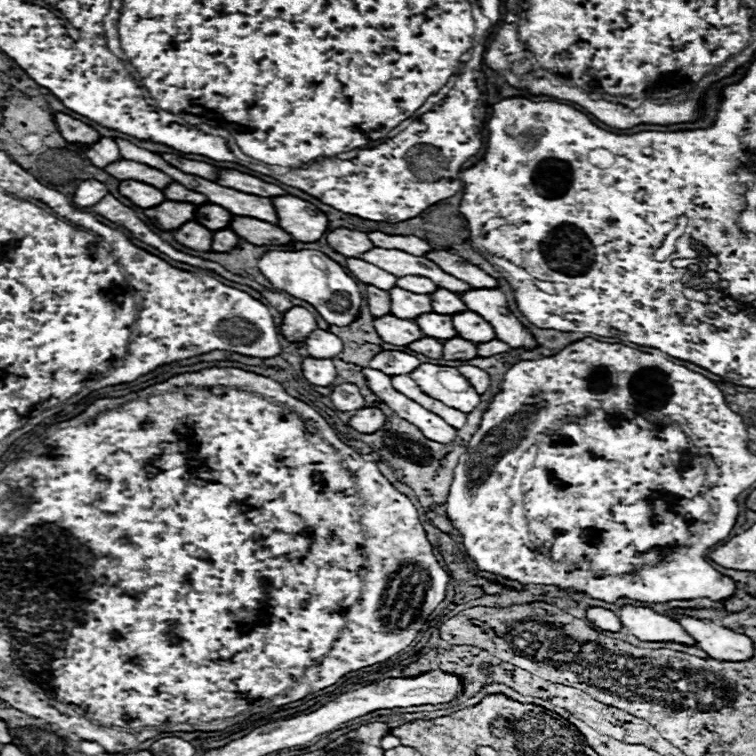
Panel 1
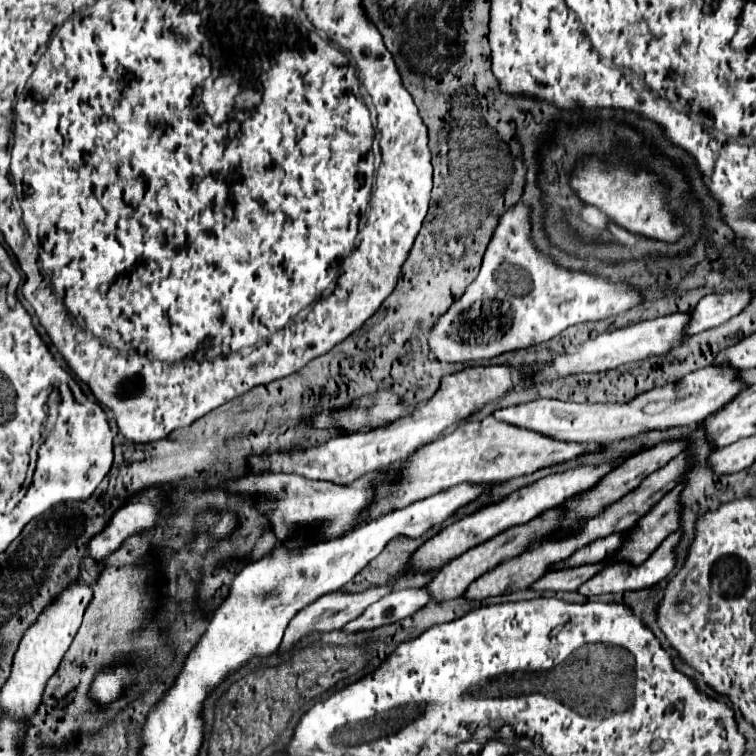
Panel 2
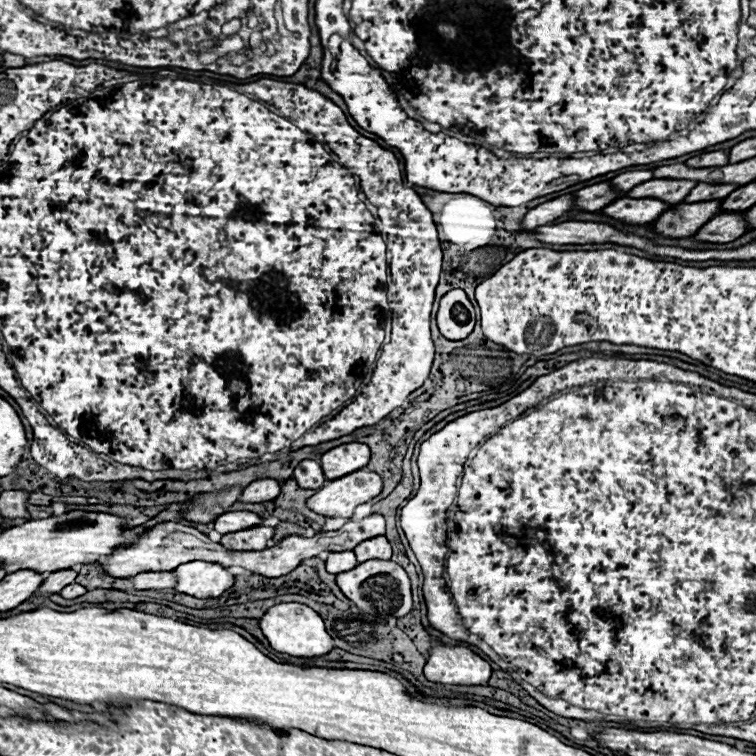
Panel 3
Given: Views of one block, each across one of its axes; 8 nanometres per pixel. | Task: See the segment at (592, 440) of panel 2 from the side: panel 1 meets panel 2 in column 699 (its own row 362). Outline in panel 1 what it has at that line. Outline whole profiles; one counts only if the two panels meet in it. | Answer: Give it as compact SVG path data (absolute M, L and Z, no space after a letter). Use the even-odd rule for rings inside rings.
M384 350L370 360L370 368L382 370L388 376L410 374L414 372L414 368L418 368L418 364L420 360L416 356L410 356L406 352L396 352L396 350Z

